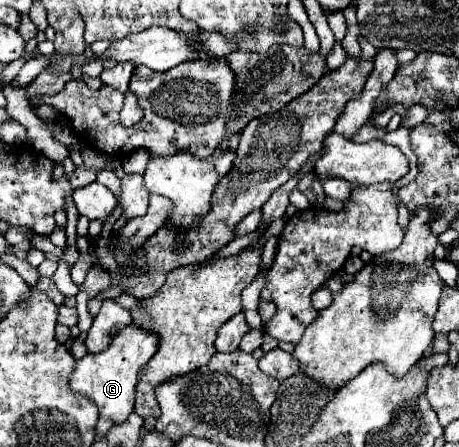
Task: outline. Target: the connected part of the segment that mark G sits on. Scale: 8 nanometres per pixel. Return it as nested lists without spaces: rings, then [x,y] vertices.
[[[130,324],[110,342],[108,350],[100,354],[86,354],[84,358],[76,360],[76,368],[70,374],[68,386],[72,392],[92,400],[98,406],[100,416],[110,418],[114,424],[122,424],[134,412],[134,388],[138,380],[138,370],[146,366],[146,362],[156,354],[156,350],[156,336]]]

